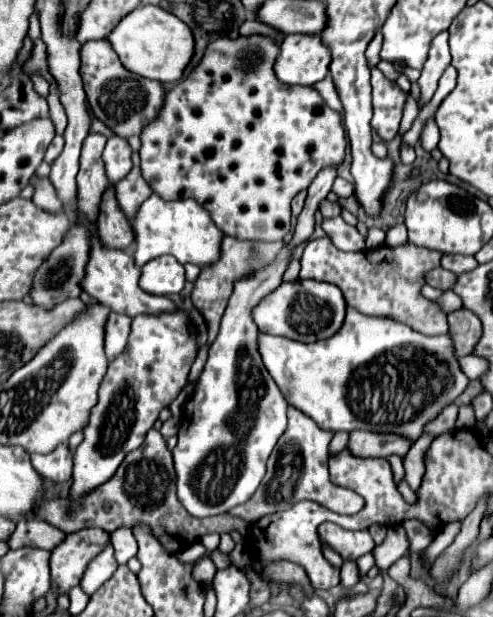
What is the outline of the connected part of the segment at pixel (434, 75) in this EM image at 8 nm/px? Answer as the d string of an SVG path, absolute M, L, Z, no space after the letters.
M440 32L430 46L430 54L428 60L422 68L422 76L418 78L420 90L422 90L422 100L428 102L432 98L432 94L438 88L438 80L444 74L444 70L450 66L450 48L448 48L448 32Z

